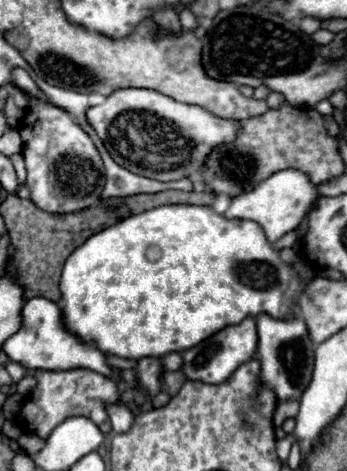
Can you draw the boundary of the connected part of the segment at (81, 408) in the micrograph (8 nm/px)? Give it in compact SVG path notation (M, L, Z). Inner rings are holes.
M72 368L72 370L58 370L58 372L36 370L34 376L36 376L38 384L32 390L32 394L26 398L26 402L20 410L20 416L18 416L20 424L26 424L40 438L48 438L50 432L70 416L92 418L102 432L110 430L108 416L104 412L104 404L118 400L116 384L110 378L106 378L94 370L88 370L88 368ZM94 380L102 380L102 382L94 382ZM72 388L76 388L74 394L72 394Z

